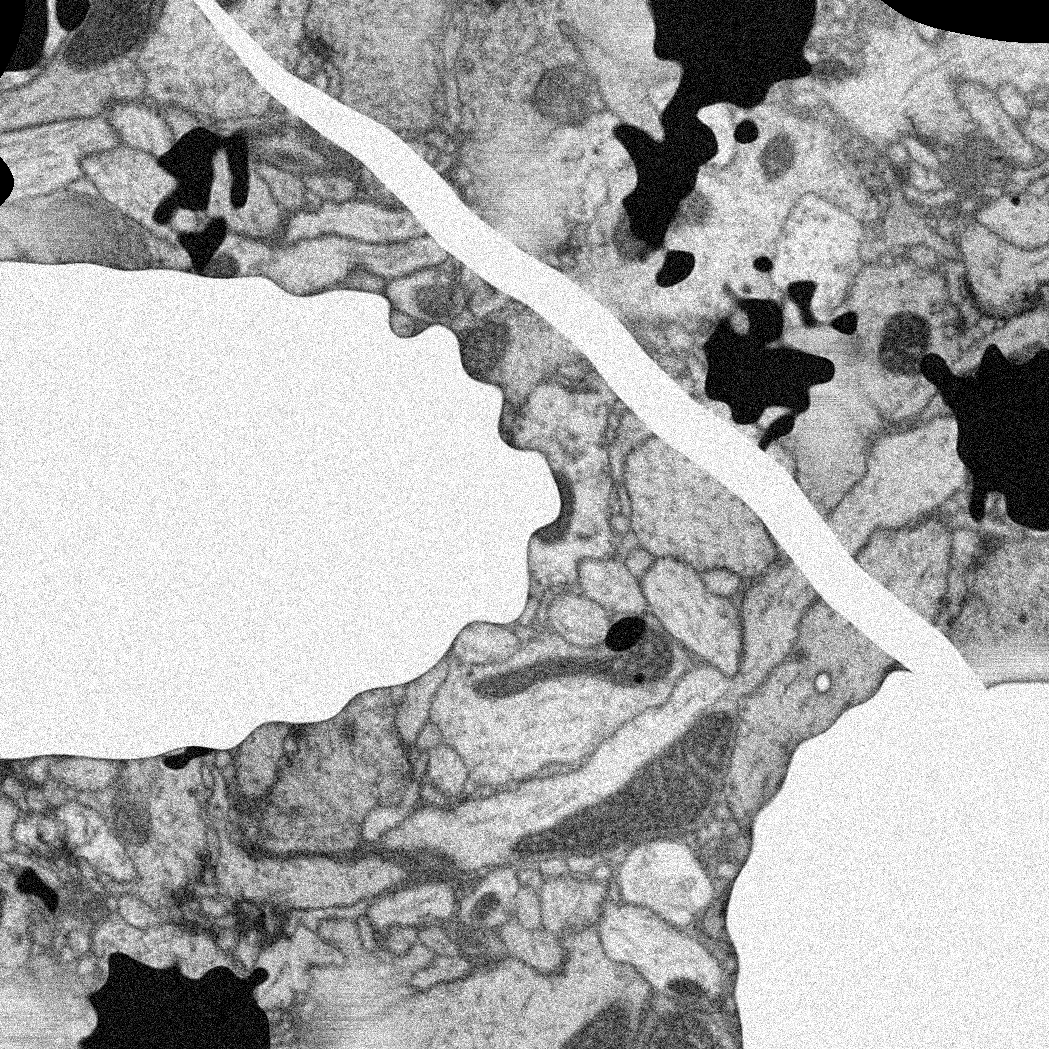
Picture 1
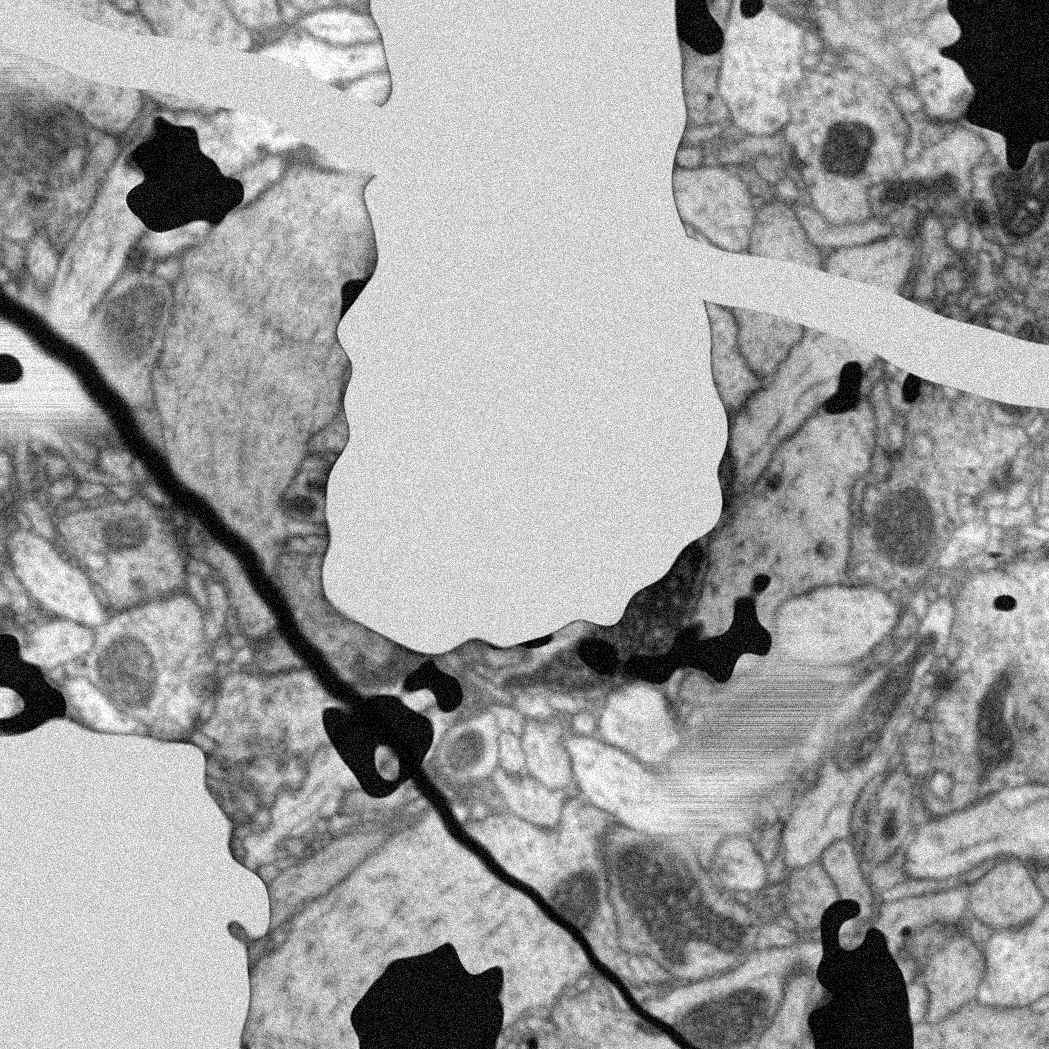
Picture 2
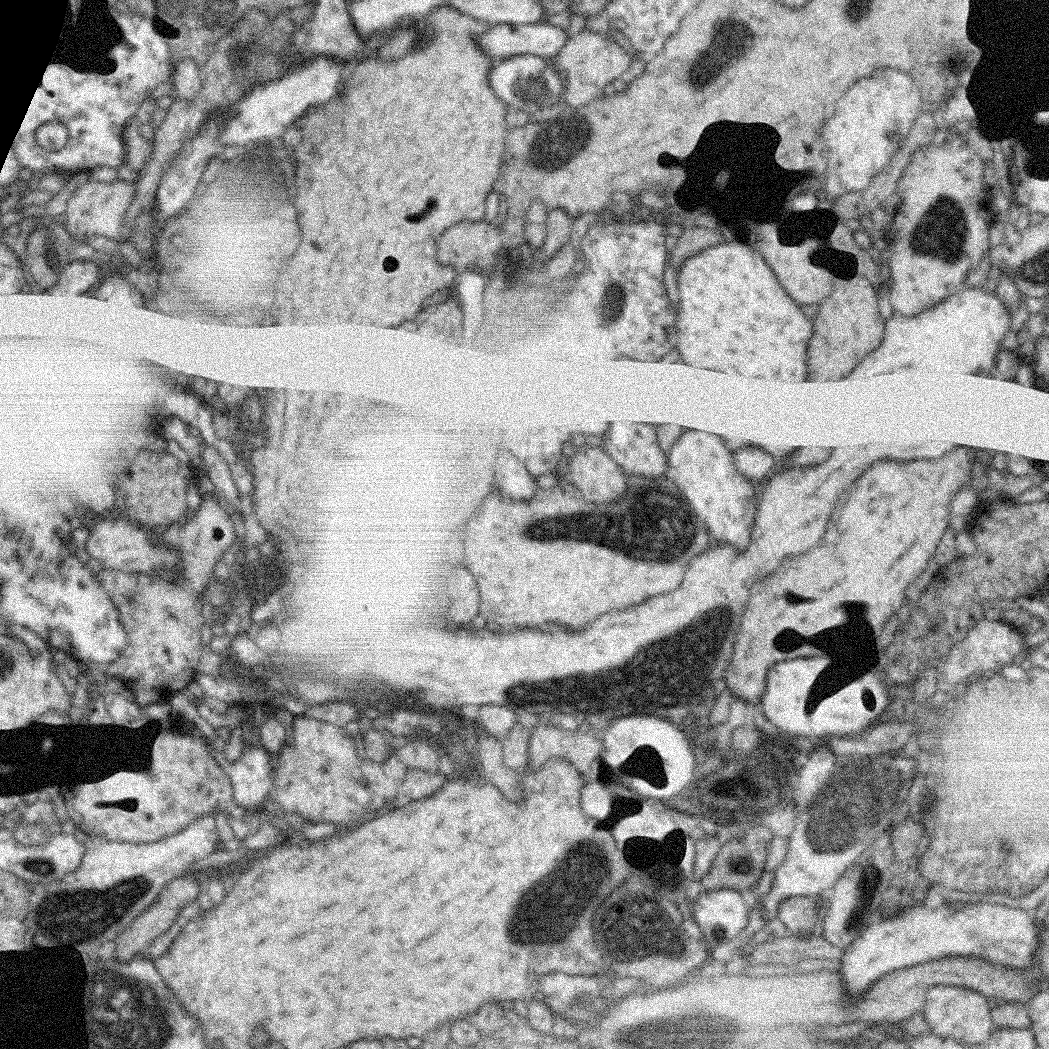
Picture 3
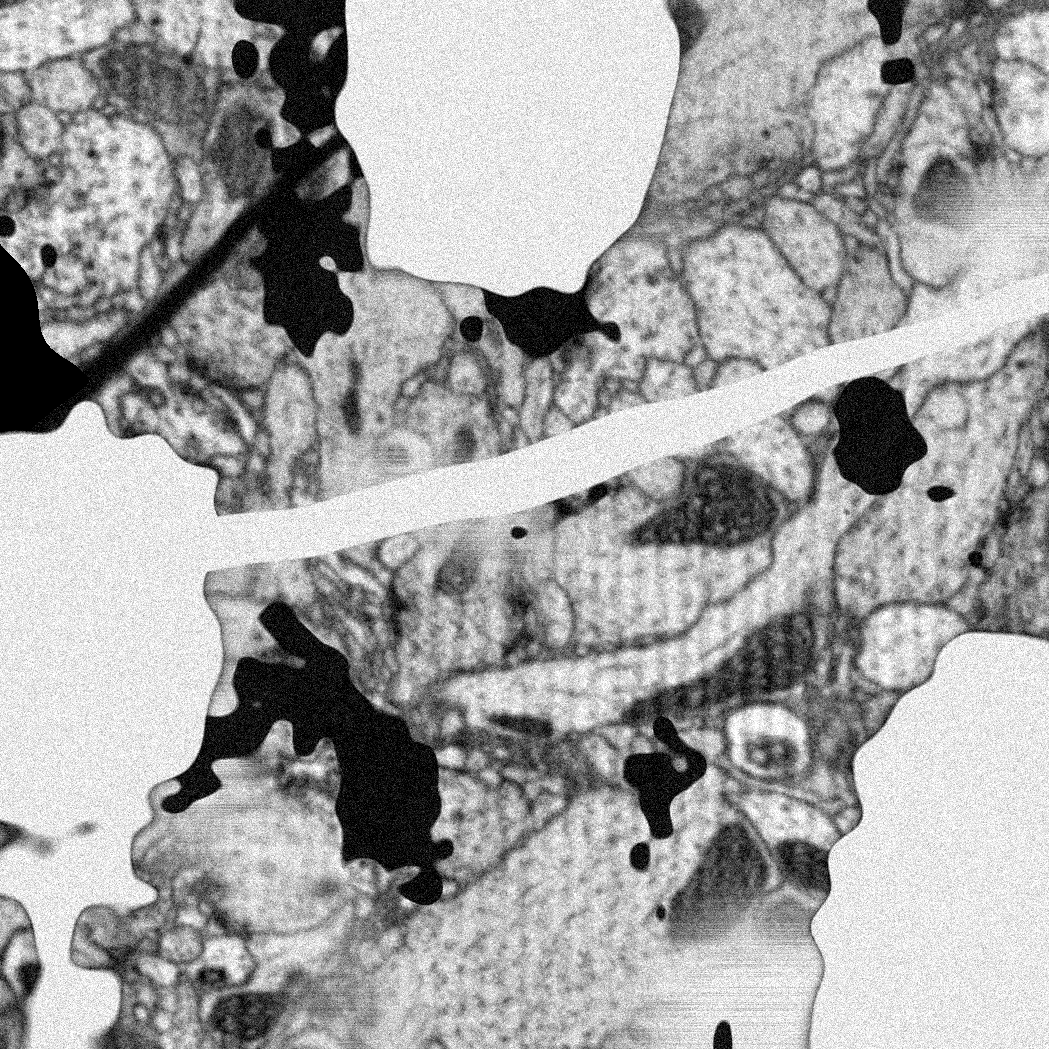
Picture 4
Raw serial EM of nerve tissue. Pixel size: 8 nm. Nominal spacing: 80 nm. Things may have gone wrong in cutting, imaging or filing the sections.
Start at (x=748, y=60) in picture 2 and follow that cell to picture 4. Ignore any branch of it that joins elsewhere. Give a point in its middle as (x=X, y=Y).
(x=844, y=107)

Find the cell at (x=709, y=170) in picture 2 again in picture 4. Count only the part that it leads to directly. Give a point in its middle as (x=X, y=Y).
(x=816, y=248)

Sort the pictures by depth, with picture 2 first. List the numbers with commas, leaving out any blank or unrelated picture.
2, 1, 3, 4

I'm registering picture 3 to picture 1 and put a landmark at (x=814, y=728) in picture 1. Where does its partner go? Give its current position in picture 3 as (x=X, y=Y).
(x=817, y=618)

